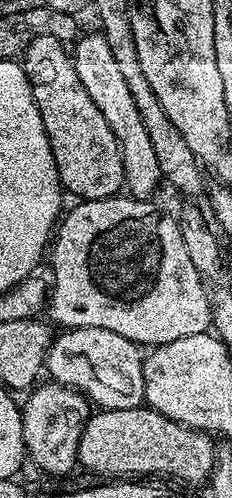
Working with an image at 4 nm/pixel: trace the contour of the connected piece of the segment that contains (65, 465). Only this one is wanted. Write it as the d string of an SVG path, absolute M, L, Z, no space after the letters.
M47 382L33 386L27 392L28 400L22 403L20 420L24 430L24 450L27 458L36 463L45 476L68 475L78 467L78 445L88 423L90 403L73 387Z

